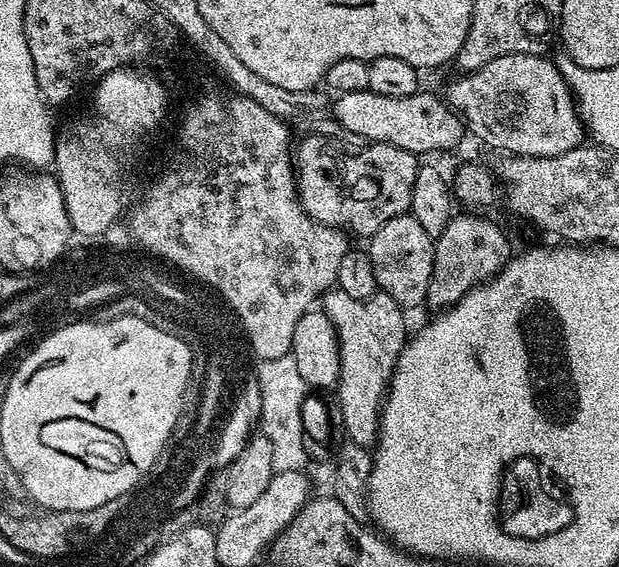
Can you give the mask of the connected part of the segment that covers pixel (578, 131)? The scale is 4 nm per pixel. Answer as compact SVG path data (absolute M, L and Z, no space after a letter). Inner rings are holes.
M511 54L510 56L498 56L498 60L490 60L482 68L471 72L461 73L460 78L456 78L448 86L446 101L457 114L464 120L467 133L472 134L480 142L485 142L492 150L504 150L505 155L521 154L522 156L562 156L562 152L570 152L574 148L582 145L586 138L586 127L580 120L580 112L576 109L576 100L572 97L572 90L568 87L568 81L560 74L560 67L555 61L551 62L548 56L538 54Z

